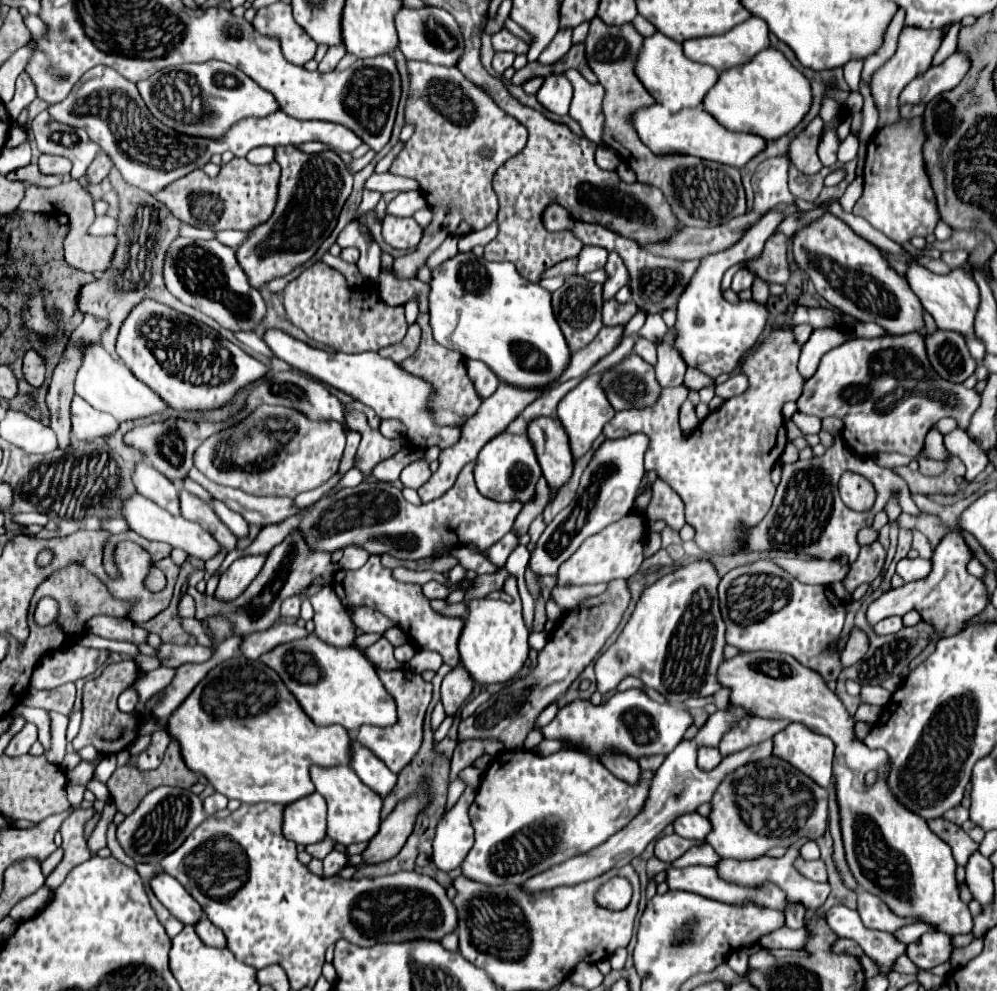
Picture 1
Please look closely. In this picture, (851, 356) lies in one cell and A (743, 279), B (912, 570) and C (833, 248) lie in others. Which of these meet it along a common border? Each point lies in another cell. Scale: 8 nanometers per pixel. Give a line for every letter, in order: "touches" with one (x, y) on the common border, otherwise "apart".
A: apart
B: apart
C: touches (904, 333)

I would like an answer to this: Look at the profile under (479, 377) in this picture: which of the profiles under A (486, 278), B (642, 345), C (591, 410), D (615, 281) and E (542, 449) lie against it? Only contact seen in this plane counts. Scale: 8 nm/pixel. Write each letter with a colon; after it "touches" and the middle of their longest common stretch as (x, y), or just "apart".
A: touches (487, 366)
B: apart
C: apart
D: apart
E: apart

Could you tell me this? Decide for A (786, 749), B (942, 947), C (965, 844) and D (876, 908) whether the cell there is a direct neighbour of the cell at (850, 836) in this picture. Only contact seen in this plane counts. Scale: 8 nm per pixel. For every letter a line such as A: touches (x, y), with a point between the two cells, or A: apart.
A: touches (825, 736)
B: touches (944, 932)
C: touches (944, 841)
D: touches (889, 905)

